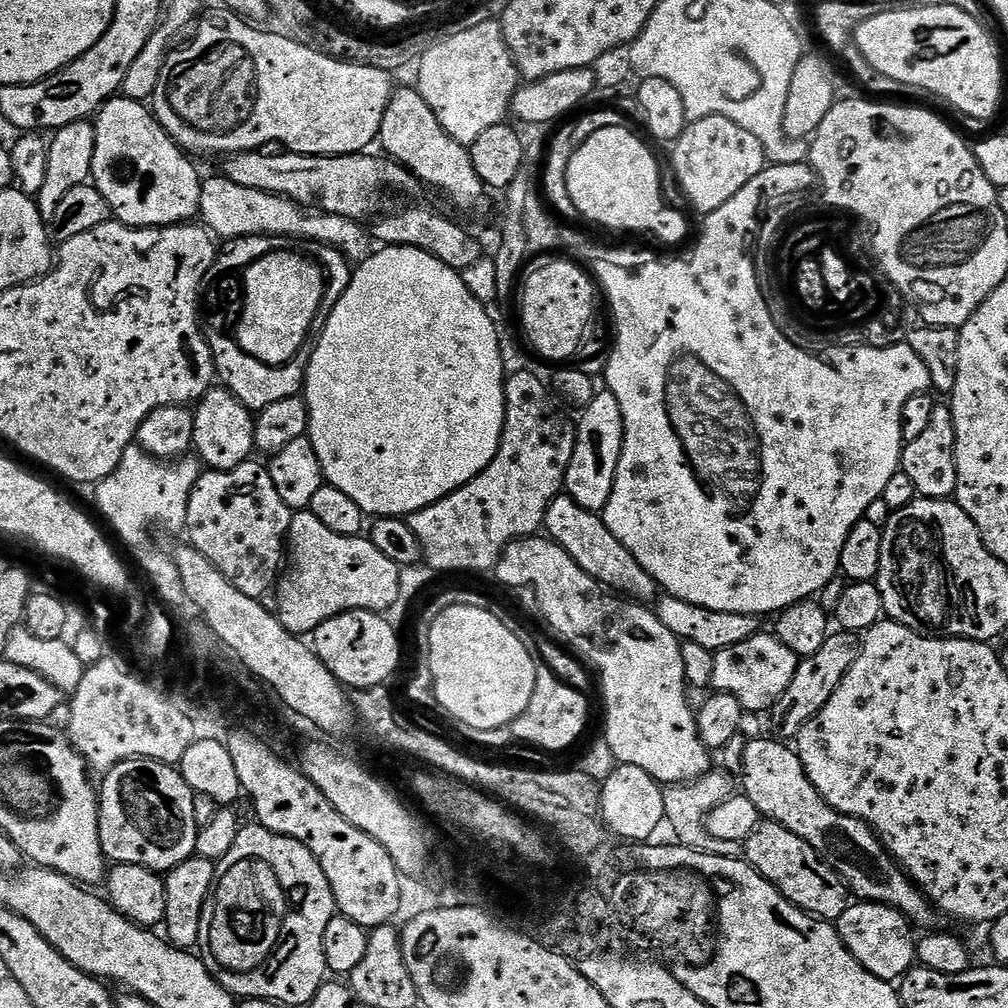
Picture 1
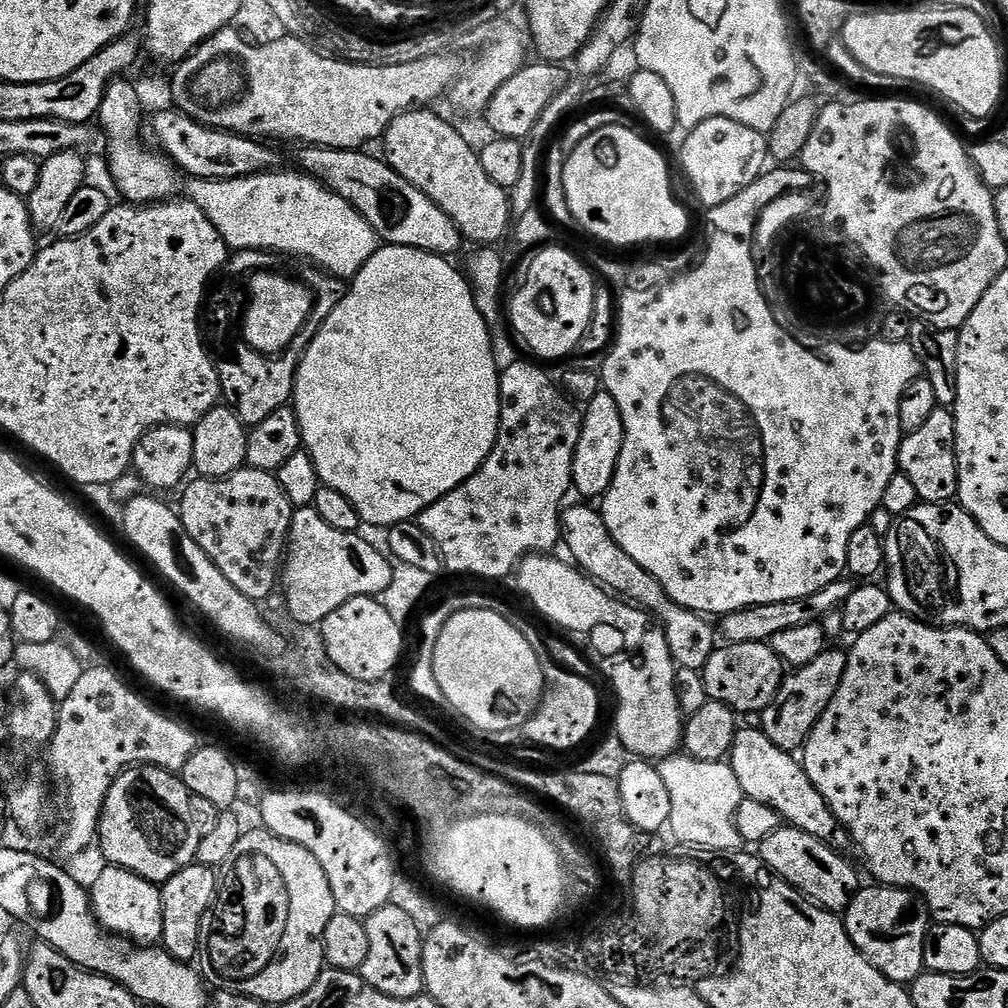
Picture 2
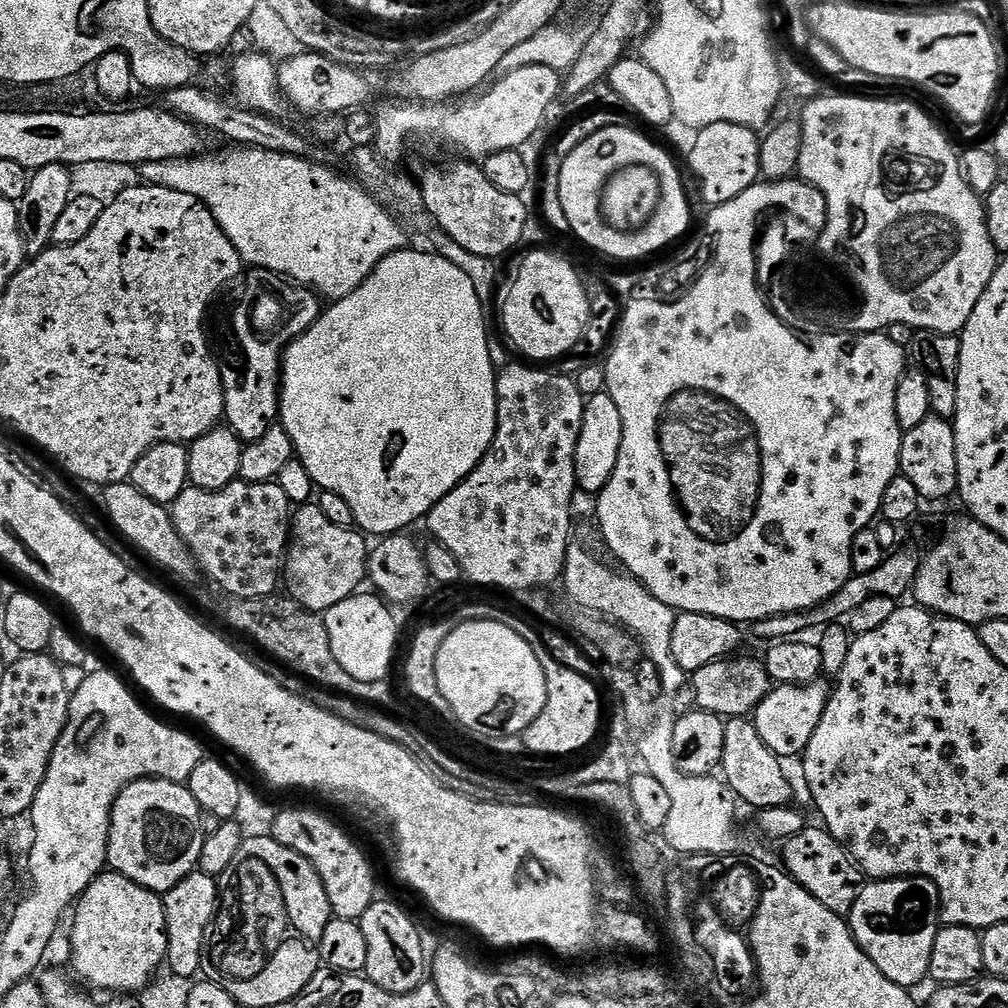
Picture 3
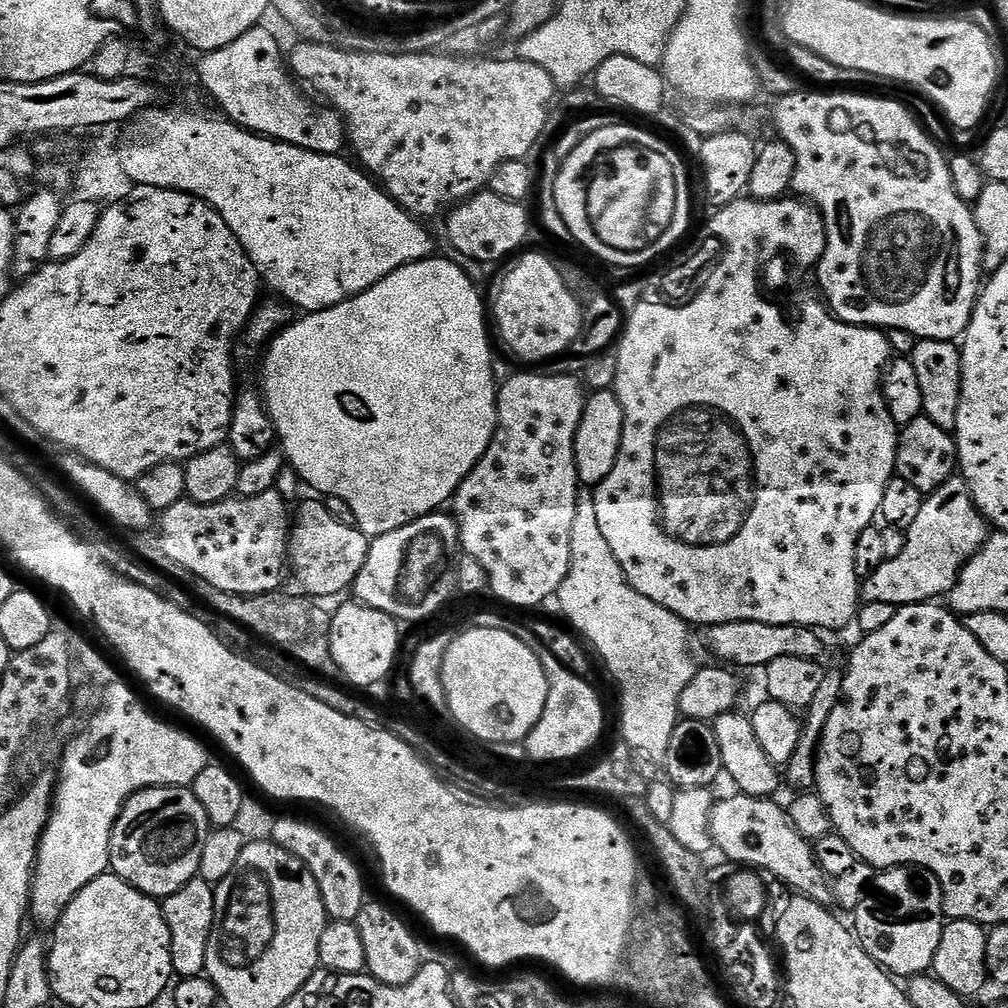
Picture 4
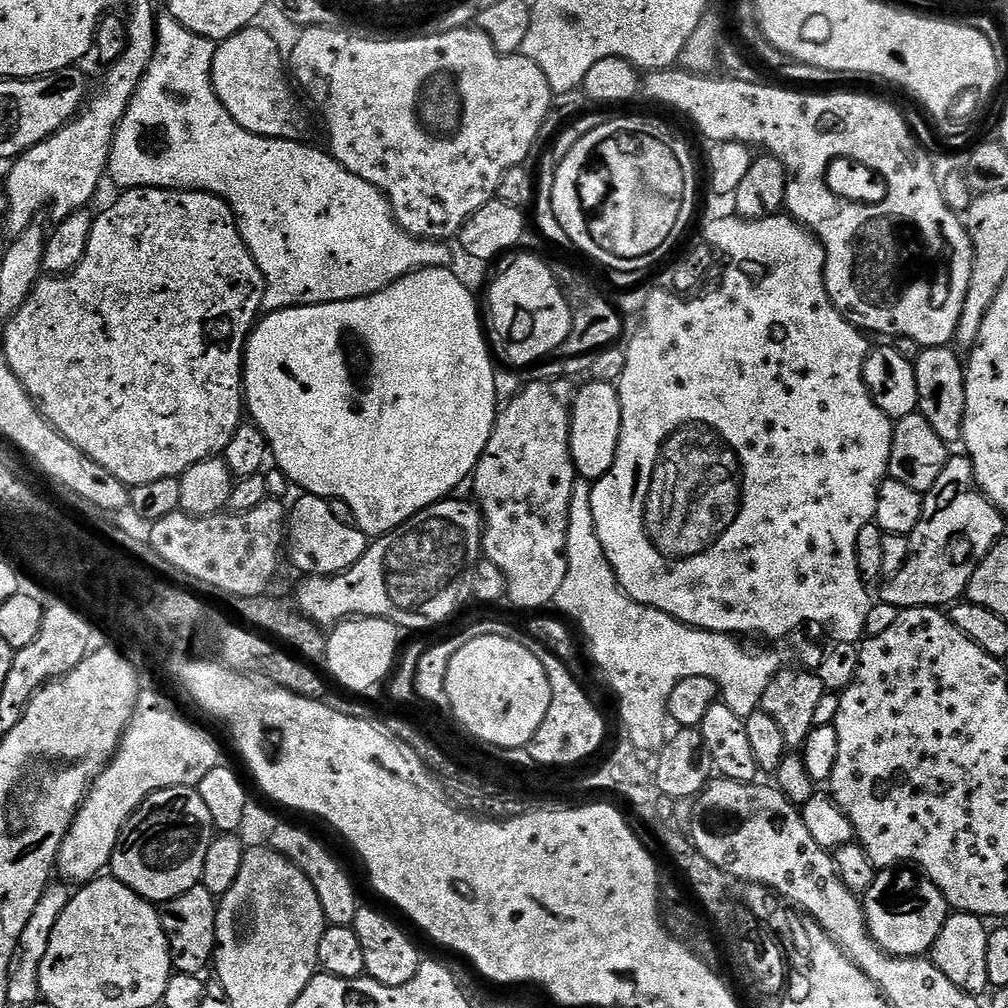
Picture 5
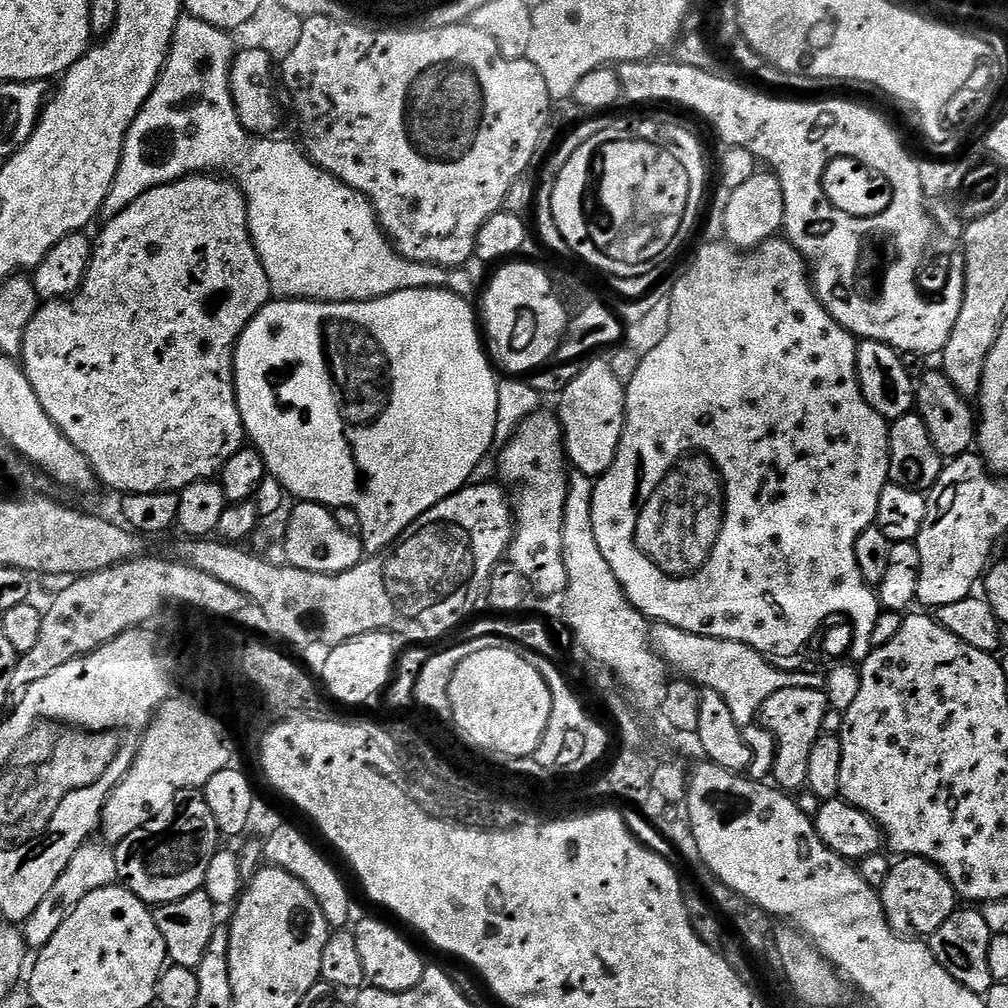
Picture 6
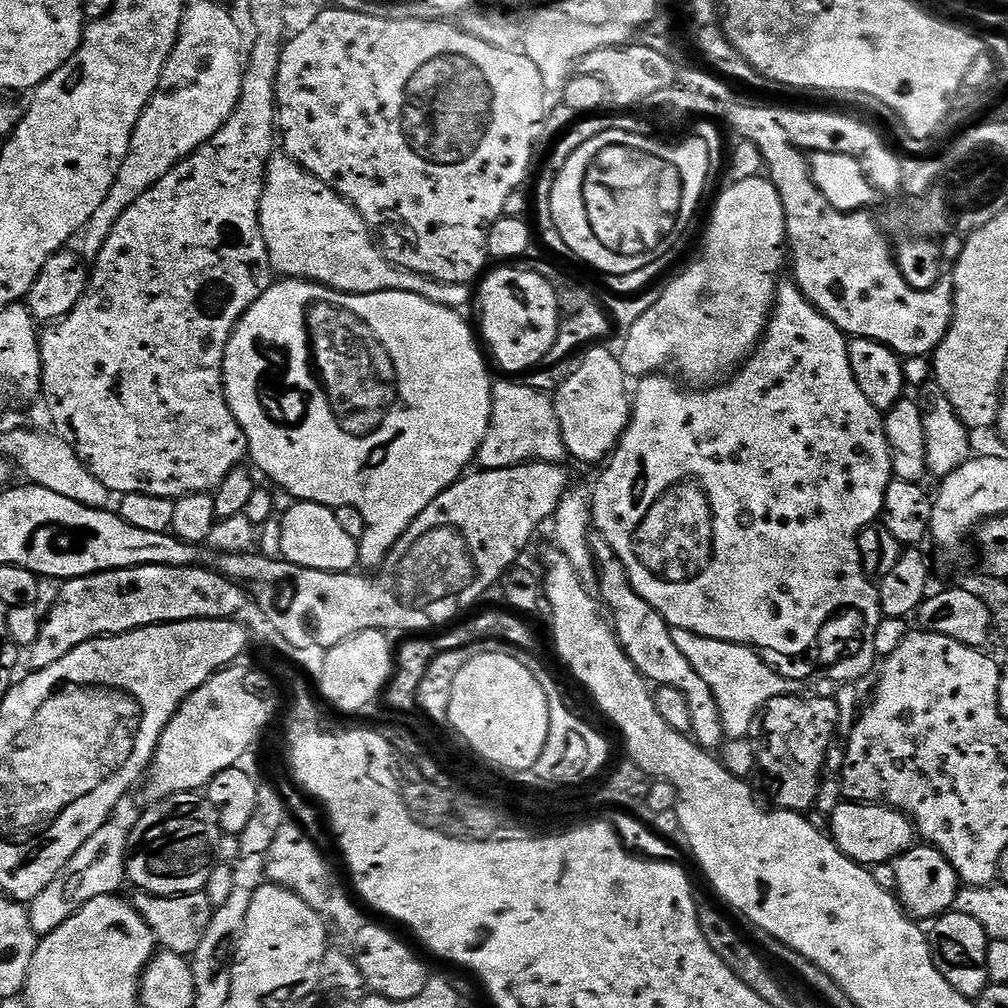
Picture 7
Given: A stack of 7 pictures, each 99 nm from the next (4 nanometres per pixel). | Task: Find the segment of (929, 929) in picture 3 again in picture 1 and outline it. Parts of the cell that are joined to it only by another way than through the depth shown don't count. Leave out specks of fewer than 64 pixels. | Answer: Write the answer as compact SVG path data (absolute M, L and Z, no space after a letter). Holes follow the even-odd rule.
M869 900L852 902L834 923L846 950L850 950L860 965L878 978L889 982L899 981L917 963L918 936L912 933L914 925L896 908Z

